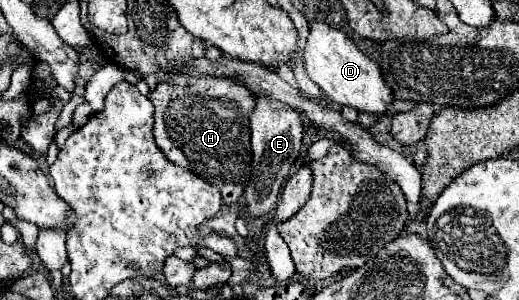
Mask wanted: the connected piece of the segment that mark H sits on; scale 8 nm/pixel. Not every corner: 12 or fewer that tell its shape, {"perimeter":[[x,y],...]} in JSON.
{"perimeter":[[238,77],[160,81],[154,135],[164,155],[234,205],[252,175]]}

